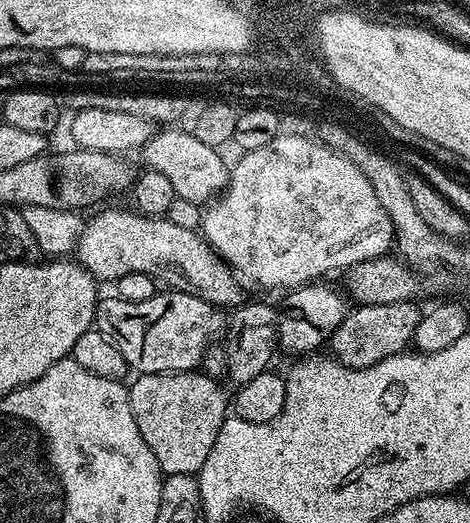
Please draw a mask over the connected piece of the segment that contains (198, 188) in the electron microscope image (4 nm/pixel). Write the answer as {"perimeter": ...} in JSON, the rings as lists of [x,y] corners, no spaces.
{"perimeter":[[[159,129],[141,148],[141,156],[148,168],[157,173],[165,173],[173,184],[176,196],[187,203],[203,203],[214,200],[228,186],[229,171],[223,168],[223,159],[218,150],[201,141],[191,131]]]}

